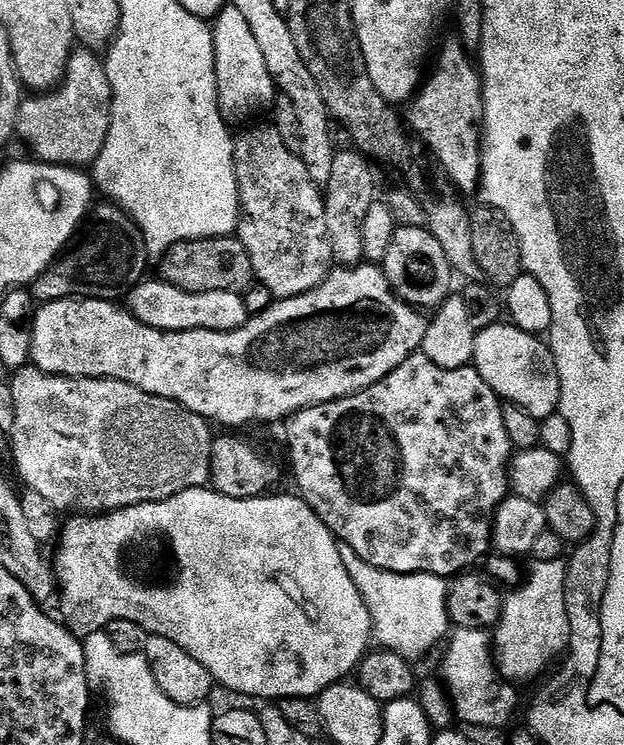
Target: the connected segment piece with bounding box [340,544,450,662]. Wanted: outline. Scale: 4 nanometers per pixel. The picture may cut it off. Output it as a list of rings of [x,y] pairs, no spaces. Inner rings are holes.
[[[345,544],[340,545],[340,553],[342,554],[342,562],[346,562],[346,570],[350,570],[350,574],[354,578],[354,586],[358,586],[358,590],[370,610],[372,615],[372,639],[381,649],[396,652],[400,656],[405,656],[407,660],[416,662],[419,661],[419,656],[426,655],[440,639],[443,641],[449,635],[449,585],[446,583],[445,577],[428,576],[424,572],[419,572],[418,574],[384,572],[380,568],[370,566],[370,562],[358,558],[356,551]]]

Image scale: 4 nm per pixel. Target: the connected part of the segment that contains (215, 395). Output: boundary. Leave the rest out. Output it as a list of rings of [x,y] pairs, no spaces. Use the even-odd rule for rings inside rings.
[[[361,262],[355,266],[333,267],[327,278],[314,290],[310,290],[301,296],[276,300],[264,312],[255,313],[241,328],[235,328],[229,332],[215,332],[199,328],[189,332],[163,332],[160,328],[146,326],[133,316],[127,307],[119,308],[108,300],[96,300],[97,298],[69,298],[66,300],[50,300],[41,303],[35,309],[32,317],[32,358],[31,363],[38,369],[51,376],[89,376],[92,380],[117,380],[126,382],[146,394],[154,394],[158,398],[166,398],[178,402],[184,408],[189,408],[194,414],[204,417],[213,425],[225,424],[225,429],[240,430],[243,424],[264,424],[267,420],[280,420],[292,415],[293,412],[301,412],[304,408],[329,404],[335,400],[341,400],[343,396],[353,396],[355,392],[366,390],[377,384],[382,378],[386,378],[406,358],[417,355],[423,349],[426,330],[428,329],[429,317],[421,309],[414,308],[402,298],[396,296],[396,292],[390,286],[383,267],[372,262]]]

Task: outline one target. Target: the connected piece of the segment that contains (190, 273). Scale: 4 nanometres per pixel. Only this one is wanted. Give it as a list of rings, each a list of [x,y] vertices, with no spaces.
[[[211,236],[205,240],[183,240],[166,249],[159,257],[159,279],[170,286],[178,286],[178,290],[186,290],[194,294],[207,292],[239,292],[248,291],[254,283],[250,254],[246,254],[246,246],[235,236]]]

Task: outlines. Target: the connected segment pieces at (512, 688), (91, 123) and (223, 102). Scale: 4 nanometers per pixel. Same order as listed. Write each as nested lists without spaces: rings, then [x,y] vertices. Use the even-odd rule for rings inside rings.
[[[456,628],[447,644],[442,683],[451,700],[455,719],[459,722],[461,720],[464,726],[473,724],[504,728],[507,720],[516,712],[518,688],[515,683],[504,680],[497,668],[493,655],[493,637],[487,631],[470,632],[466,628]]]
[[[87,50],[73,51],[64,71],[64,78],[50,92],[32,94],[21,99],[16,123],[16,136],[24,139],[31,155],[41,164],[64,164],[67,168],[83,169],[95,164],[102,146],[106,146],[106,134],[110,134],[112,117],[112,87],[104,69],[104,60],[97,53]]]
[[[226,6],[221,10],[211,30],[220,113],[230,126],[247,123],[248,118],[275,105],[278,99],[276,83],[272,80],[270,70],[266,70],[266,58],[262,55],[258,41],[254,39],[250,25],[237,8]]]

